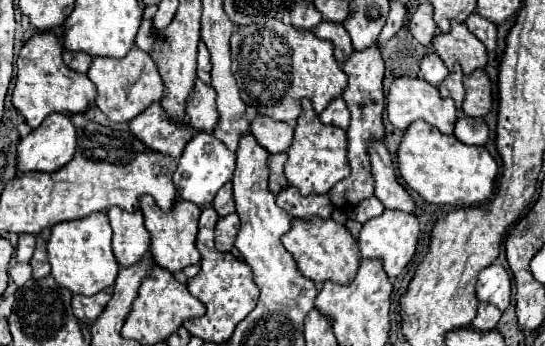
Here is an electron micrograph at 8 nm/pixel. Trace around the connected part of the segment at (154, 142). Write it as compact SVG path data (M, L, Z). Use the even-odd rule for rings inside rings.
M159 103L147 107L147 111L131 119L129 129L145 147L171 157L181 155L185 143L193 137L189 123L183 123L183 127L167 123L167 119L163 119L163 109L159 107Z

